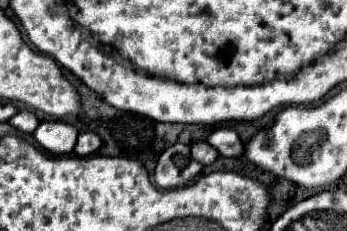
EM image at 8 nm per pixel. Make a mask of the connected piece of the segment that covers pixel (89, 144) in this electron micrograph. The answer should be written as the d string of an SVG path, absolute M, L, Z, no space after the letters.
M85 132L85 134L79 134L77 138L77 146L75 146L75 154L77 156L89 156L89 154L95 154L101 146L101 138L93 132Z

